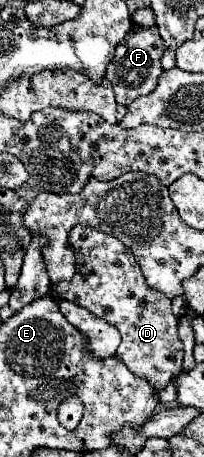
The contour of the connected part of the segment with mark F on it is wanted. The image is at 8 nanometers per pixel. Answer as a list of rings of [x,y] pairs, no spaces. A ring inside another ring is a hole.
[[[157,27],[151,29],[131,29],[125,39],[117,45],[115,57],[107,67],[107,79],[113,85],[115,97],[119,105],[129,105],[141,95],[149,95],[157,87],[157,77],[163,73],[161,57],[163,57],[163,41]]]

